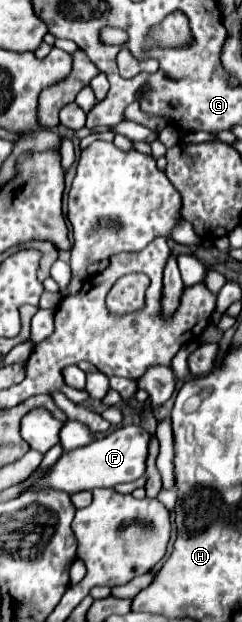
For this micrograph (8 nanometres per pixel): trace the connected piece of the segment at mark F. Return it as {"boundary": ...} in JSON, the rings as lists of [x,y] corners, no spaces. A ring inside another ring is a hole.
{"boundary":[[[123,426],[105,438],[97,438],[87,446],[63,452],[63,456],[35,482],[25,486],[23,492],[41,492],[41,490],[61,490],[67,494],[75,494],[81,490],[93,488],[113,488],[115,484],[133,482],[145,472],[145,456],[147,456],[149,432],[141,426]]]}

